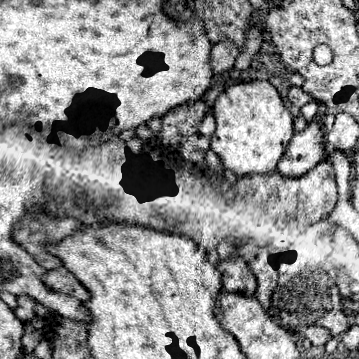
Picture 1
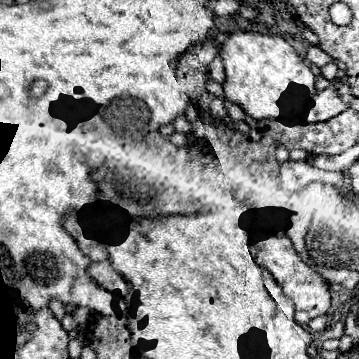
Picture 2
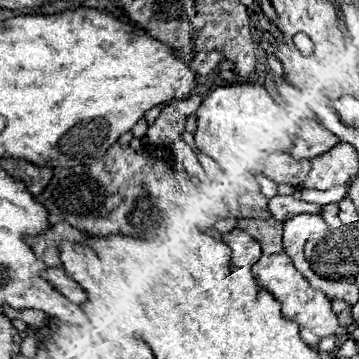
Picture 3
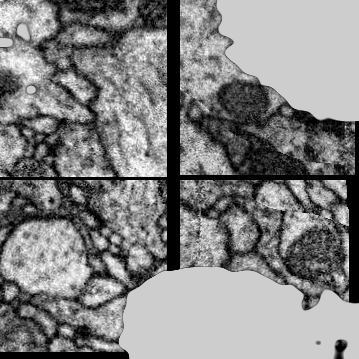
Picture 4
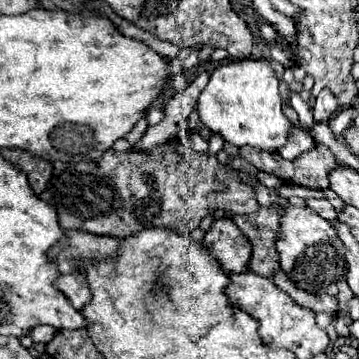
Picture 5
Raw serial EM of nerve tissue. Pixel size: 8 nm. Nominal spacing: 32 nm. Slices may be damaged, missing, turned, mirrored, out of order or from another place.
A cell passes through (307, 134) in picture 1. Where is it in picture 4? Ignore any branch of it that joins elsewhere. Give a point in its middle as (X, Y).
(104, 287)

